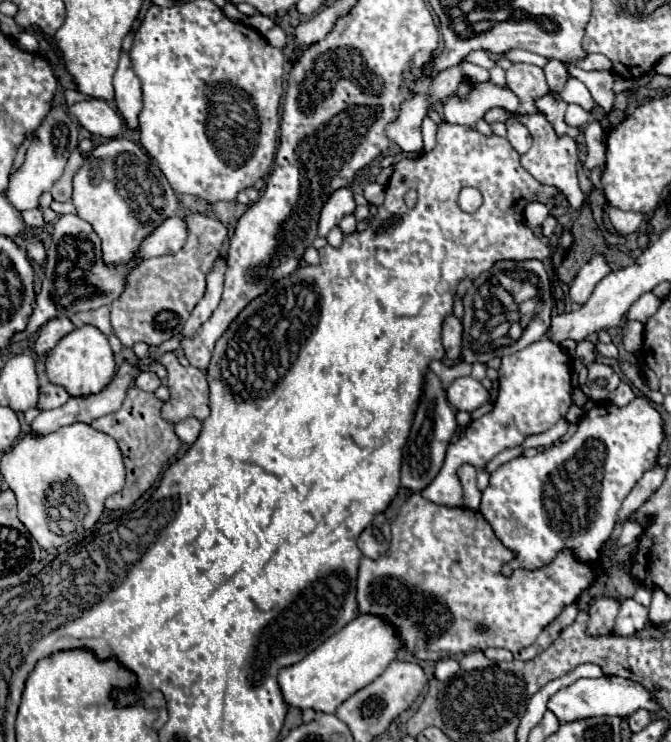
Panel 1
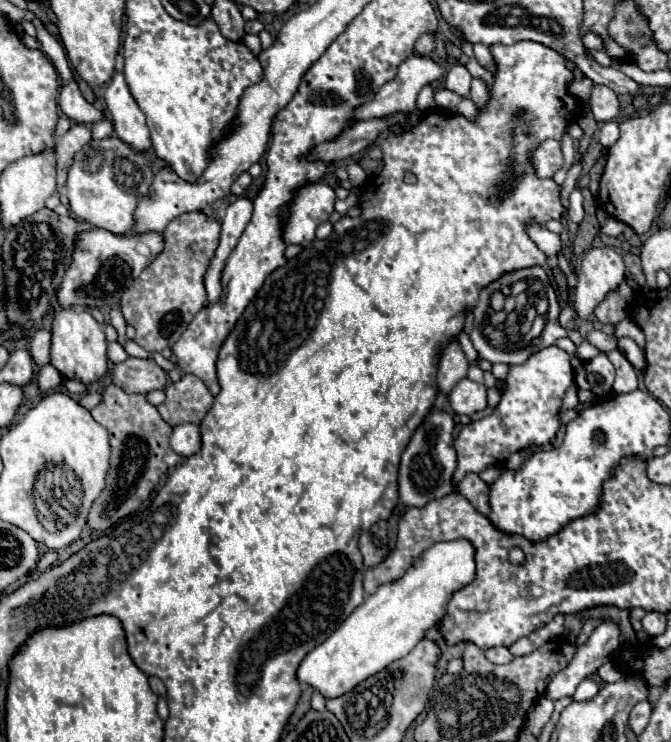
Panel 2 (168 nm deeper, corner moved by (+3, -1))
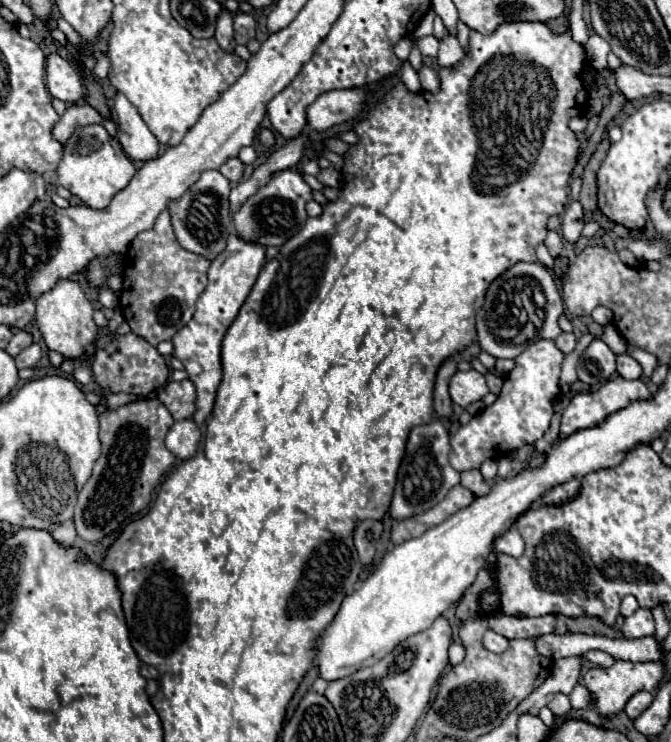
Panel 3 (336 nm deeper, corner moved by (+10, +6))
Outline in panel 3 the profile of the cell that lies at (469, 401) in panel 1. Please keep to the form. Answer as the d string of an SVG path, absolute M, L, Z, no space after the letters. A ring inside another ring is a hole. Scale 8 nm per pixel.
M470 369L470 371L458 371L450 379L450 397L462 409L466 409L474 401L480 401L486 393L488 393L486 381L474 369Z

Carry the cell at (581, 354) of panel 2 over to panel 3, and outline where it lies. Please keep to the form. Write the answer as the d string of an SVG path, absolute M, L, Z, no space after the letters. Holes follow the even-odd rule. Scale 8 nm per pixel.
M560 333L558 339L556 339L556 347L558 347L562 353L572 353L574 347L576 347L576 337L574 337L574 333Z

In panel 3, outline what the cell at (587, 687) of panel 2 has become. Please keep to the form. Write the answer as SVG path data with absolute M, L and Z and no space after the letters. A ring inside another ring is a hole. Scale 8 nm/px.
M576 685L576 689L570 693L570 703L574 709L582 709L582 707L588 707L588 701L590 701L590 693L584 685Z

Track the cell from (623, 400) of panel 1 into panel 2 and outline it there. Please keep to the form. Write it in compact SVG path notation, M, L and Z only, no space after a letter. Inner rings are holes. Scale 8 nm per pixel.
M611 350L607 356L609 356L609 360L613 362L613 366L617 370L617 380L613 384L613 390L617 394L633 392L637 388L637 372L631 366L631 362L619 350Z

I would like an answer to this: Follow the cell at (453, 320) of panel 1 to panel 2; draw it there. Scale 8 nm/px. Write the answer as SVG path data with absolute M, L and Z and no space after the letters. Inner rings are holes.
M449 342L443 352L441 352L441 360L439 360L439 372L437 372L437 384L441 394L449 396L451 388L467 376L467 368L469 362L461 350L461 346L457 342Z

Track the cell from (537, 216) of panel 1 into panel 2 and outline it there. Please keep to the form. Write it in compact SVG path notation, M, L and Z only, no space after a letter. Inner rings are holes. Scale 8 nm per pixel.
M529 224L529 236L535 240L535 244L545 252L547 258L557 256L557 252L561 250L561 242L559 236L549 232L547 228L541 228L537 224Z

